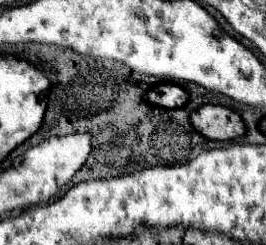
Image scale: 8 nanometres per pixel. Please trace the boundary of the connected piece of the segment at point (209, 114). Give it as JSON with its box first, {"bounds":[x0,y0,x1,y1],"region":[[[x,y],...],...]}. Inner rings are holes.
{"bounds":[189,104,245,140],"region":[[[205,104],[189,116],[193,128],[211,140],[235,140],[245,134],[245,124],[237,112],[225,106]]]}

